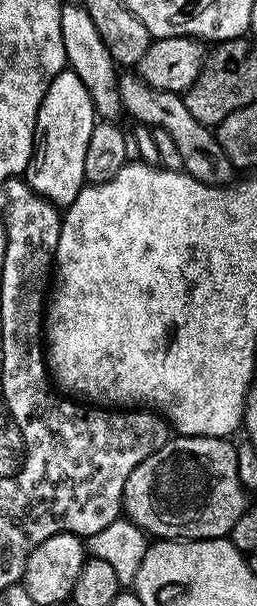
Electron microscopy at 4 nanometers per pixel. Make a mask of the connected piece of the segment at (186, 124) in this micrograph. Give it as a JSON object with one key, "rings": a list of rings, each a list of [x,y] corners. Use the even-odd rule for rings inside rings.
{"rings":[[[123,71],[118,77],[120,100],[125,115],[127,117],[129,115],[135,116],[139,125],[151,130],[156,128],[168,130],[172,142],[176,142],[176,150],[180,150],[182,168],[192,178],[196,178],[205,184],[225,186],[231,183],[236,176],[234,164],[228,158],[228,154],[224,154],[217,135],[207,125],[196,122],[196,118],[192,118],[185,99],[179,93],[156,90],[152,86],[148,86],[148,82],[144,82],[137,71],[126,71]]]}

